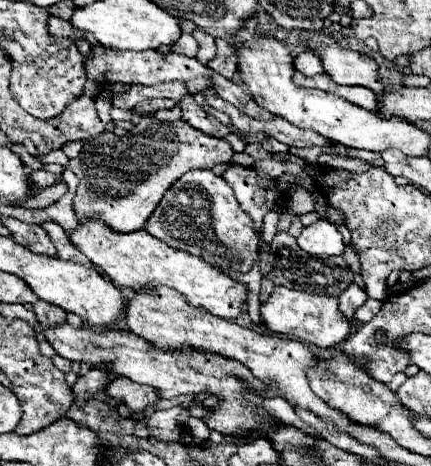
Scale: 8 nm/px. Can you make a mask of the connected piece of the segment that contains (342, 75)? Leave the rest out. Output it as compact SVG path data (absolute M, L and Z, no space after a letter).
M314 33L306 39L306 47L318 55L324 73L340 85L360 85L382 93L382 81L378 75L378 61L358 51L342 47L332 33Z

